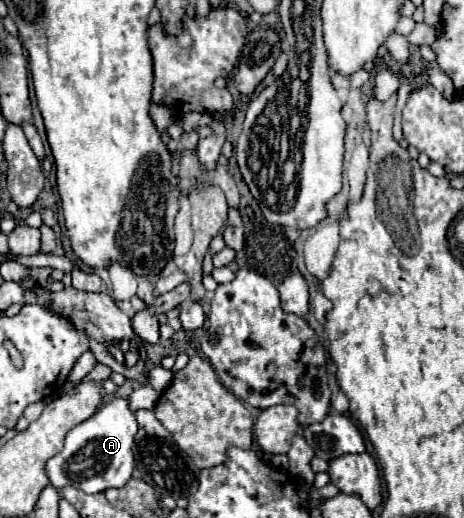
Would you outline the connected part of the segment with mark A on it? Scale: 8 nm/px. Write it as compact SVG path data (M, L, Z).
M114 398L112 402L104 404L92 418L88 418L86 422L78 424L72 432L68 432L64 450L46 462L52 486L60 490L72 484L84 490L86 494L126 486L134 472L132 444L138 428L140 426L136 422L136 412L130 408L128 398Z

